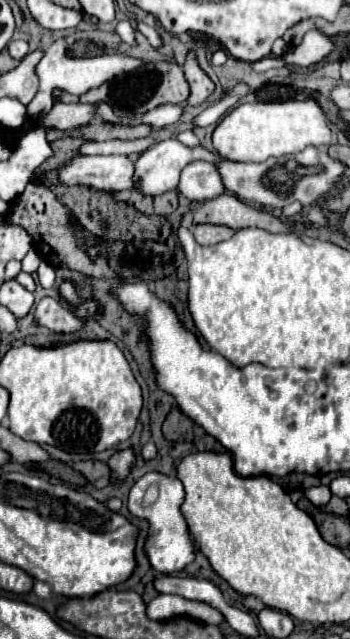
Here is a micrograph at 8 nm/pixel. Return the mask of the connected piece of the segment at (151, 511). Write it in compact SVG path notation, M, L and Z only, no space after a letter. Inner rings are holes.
M149 472L145 474L143 478L139 478L131 492L129 492L129 512L135 516L135 518L141 518L141 520L147 520L149 522L149 536L145 540L145 556L149 560L149 564L157 570L157 572L165 572L165 574L173 574L173 572L181 572L187 564L191 564L195 560L195 542L193 542L193 536L189 532L189 526L185 522L185 516L181 512L181 504L183 504L183 484L177 476L165 476L161 472ZM153 482L159 482L159 498L143 508L141 506L141 500L143 500L143 494L145 494L145 488Z

